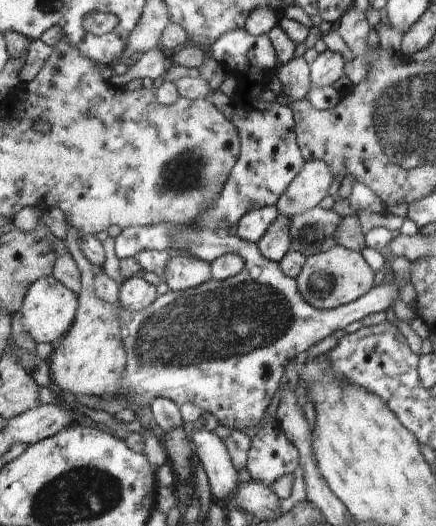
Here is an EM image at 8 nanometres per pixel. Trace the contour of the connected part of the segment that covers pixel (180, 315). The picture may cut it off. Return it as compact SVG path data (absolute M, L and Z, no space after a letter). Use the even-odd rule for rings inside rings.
M193 224L183 225L174 235L174 252L181 251L195 256L202 261L211 261L226 255L237 253L244 261L244 269L234 277L221 282L208 282L196 289L184 291L169 291L159 295L156 301L141 312L124 309L118 302L119 283L108 277L104 272L94 275L94 291L99 300L111 305L118 314L122 329L120 335L126 346L128 367L124 372L117 396L102 396L102 398L123 397L135 404L135 397L148 401L156 398L166 398L177 406L193 403L217 418L220 426L232 430L256 427L267 415L269 405L279 389L281 378L285 376L285 366L297 355L310 349L335 331L344 330L355 321L362 321L367 315L386 311L393 307L398 296L396 276L393 281L371 289L359 300L343 305L333 310L319 310L309 306L299 294L296 279L283 274L277 263L263 258L255 244L239 240L236 235L221 234L206 228L192 229Z

